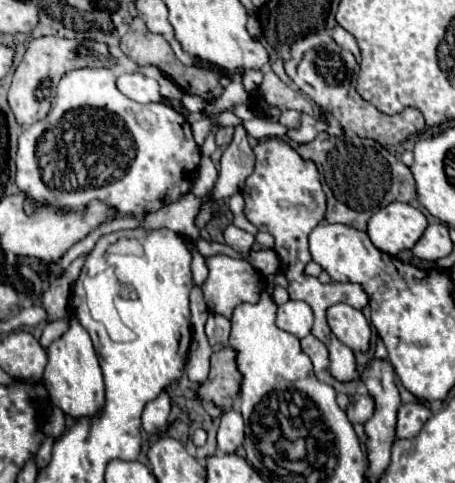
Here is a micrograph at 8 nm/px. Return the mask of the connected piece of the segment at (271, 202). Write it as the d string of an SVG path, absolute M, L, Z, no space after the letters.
M264 139L254 145L256 153L256 167L254 173L246 179L242 187L242 197L246 203L246 217L252 225L258 227L258 231L266 231L274 237L276 245L274 251L280 259L280 269L288 279L288 293L290 299L300 299L310 305L314 313L314 325L312 335L318 337L322 343L326 343L330 353L330 371L332 377L338 381L350 381L358 377L354 353L340 343L340 339L334 337L326 323L326 309L334 303L347 303L352 307L363 310L368 305L368 295L360 285L354 283L328 283L322 285L316 277L304 275L306 263L310 261L308 251L308 233L322 221L326 211L326 195L322 191L320 173L314 165L314 161L306 161L298 155L298 151L284 139Z

